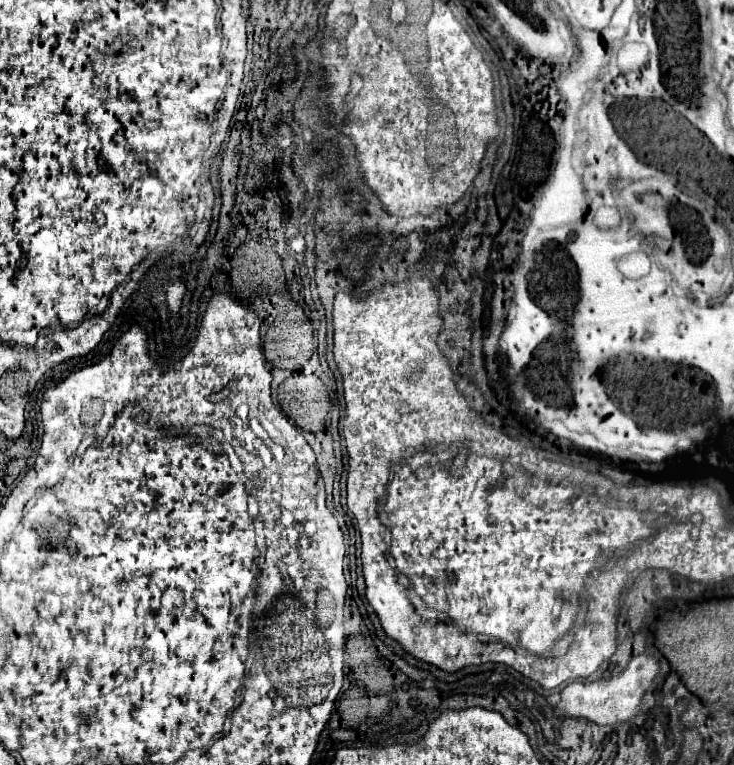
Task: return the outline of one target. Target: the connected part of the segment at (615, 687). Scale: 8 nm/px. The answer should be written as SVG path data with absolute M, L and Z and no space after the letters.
M649 655L633 657L625 667L625 671L621 671L617 677L597 679L591 683L569 683L561 691L561 699L555 705L555 711L557 715L563 715L563 717L585 717L597 725L615 725L621 721L629 721L637 715L639 701L655 681L657 671L659 671L659 665L653 657Z

